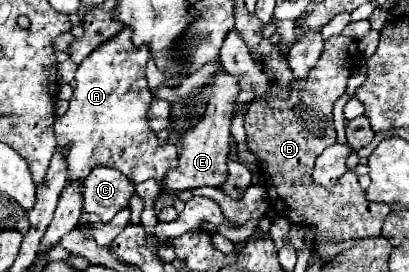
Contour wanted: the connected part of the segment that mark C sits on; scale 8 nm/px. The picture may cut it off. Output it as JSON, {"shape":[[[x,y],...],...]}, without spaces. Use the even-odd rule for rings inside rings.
{"shape":[[[98,166],[84,180],[84,212],[96,214],[102,222],[110,222],[118,208],[128,204],[134,184],[116,168]]]}

